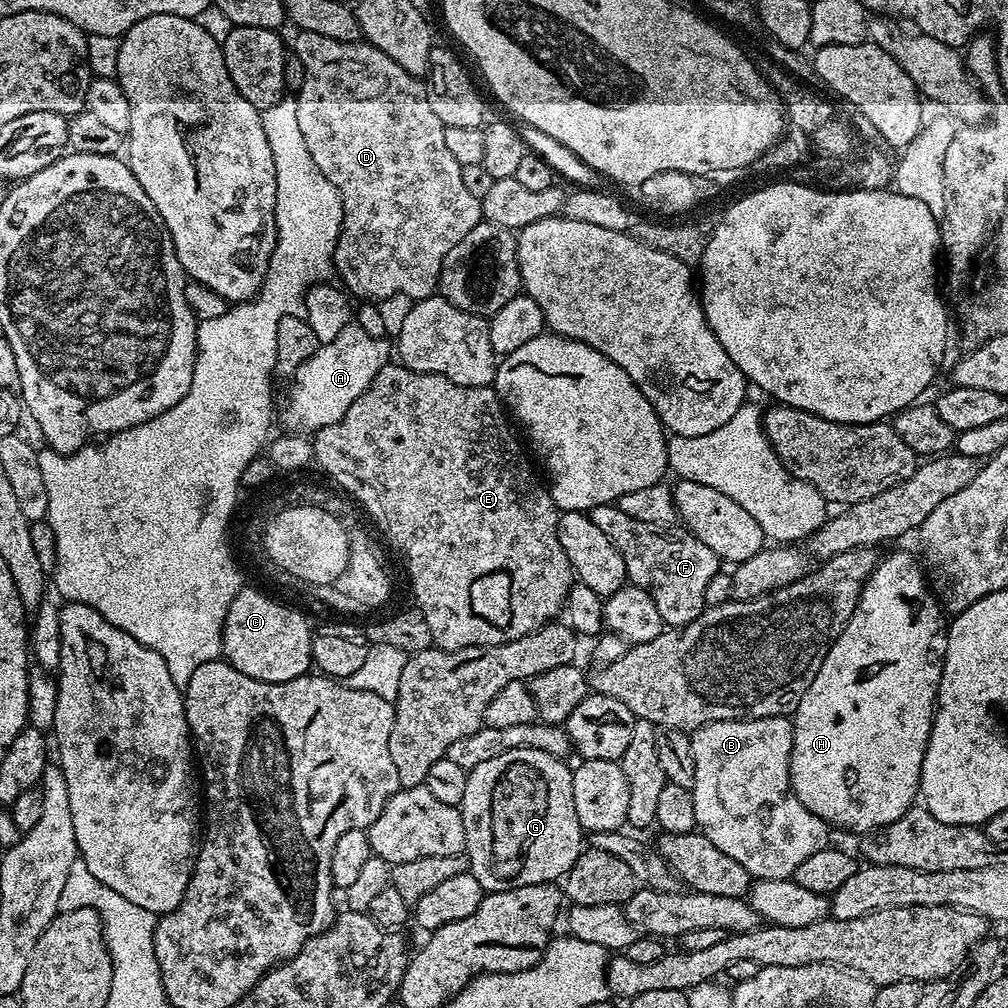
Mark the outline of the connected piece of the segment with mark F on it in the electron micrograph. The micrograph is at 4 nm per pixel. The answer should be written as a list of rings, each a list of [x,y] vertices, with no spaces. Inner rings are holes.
[[[616,502],[594,506],[587,515],[590,522],[614,542],[618,554],[622,554],[622,562],[626,562],[630,583],[650,594],[668,628],[684,628],[703,614],[706,586],[722,568],[720,556],[714,554],[706,542],[698,542],[698,538],[687,530],[663,536],[659,527],[638,522],[638,518],[630,518],[630,514],[622,514]]]

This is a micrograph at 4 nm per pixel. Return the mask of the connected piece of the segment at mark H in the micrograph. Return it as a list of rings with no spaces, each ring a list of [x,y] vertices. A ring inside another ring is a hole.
[[[892,552],[888,557],[877,563],[872,576],[864,583],[864,589],[860,595],[858,606],[846,622],[842,634],[828,647],[828,653],[822,658],[822,666],[818,666],[818,674],[814,674],[814,682],[806,686],[806,694],[802,694],[802,702],[798,702],[795,712],[790,719],[792,721],[792,753],[790,754],[790,782],[798,802],[810,810],[810,814],[818,814],[833,829],[845,828],[848,832],[860,832],[859,834],[871,834],[877,828],[884,828],[890,822],[902,818],[908,809],[913,807],[920,790],[920,775],[922,774],[922,762],[926,754],[928,739],[932,733],[932,717],[936,710],[936,695],[942,678],[942,666],[946,658],[946,646],[948,645],[948,629],[946,616],[942,611],[935,595],[930,591],[926,583],[926,572],[921,561],[916,560],[908,552]]]

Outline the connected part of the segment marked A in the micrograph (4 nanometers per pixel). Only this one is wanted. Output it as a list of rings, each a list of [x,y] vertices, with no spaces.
[[[354,322],[348,324],[346,330],[341,330],[338,338],[334,338],[334,342],[326,342],[314,354],[310,354],[310,358],[306,358],[306,362],[302,362],[302,366],[298,366],[296,373],[287,381],[288,401],[284,404],[283,427],[297,434],[314,434],[318,429],[338,422],[338,418],[342,418],[342,414],[346,414],[346,410],[350,410],[350,406],[354,406],[354,402],[366,394],[378,370],[390,363],[393,352],[393,345],[385,337],[366,334],[366,330]]]

